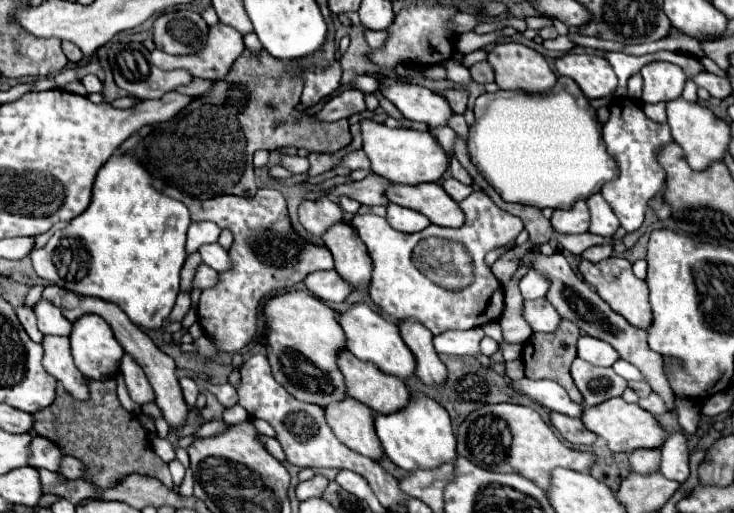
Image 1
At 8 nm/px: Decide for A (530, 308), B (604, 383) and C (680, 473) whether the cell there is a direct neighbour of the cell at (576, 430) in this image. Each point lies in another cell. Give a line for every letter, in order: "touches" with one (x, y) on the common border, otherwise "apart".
A: apart
B: apart
C: apart

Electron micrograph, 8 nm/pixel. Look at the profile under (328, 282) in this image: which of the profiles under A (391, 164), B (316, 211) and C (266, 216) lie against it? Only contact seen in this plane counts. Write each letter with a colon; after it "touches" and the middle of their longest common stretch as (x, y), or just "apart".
A: apart
B: apart
C: touches (317, 271)

